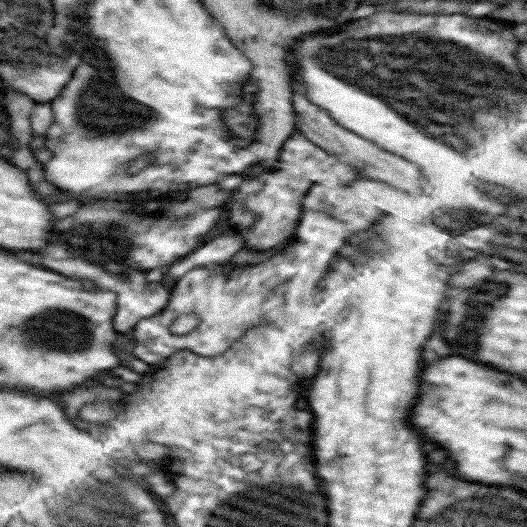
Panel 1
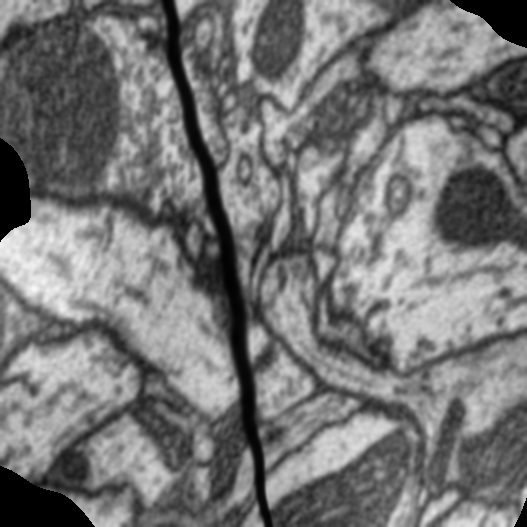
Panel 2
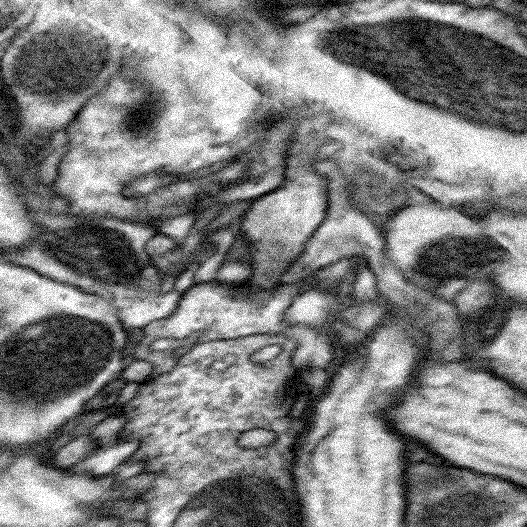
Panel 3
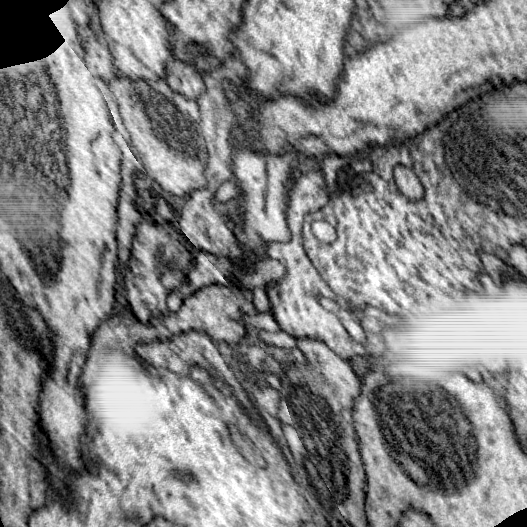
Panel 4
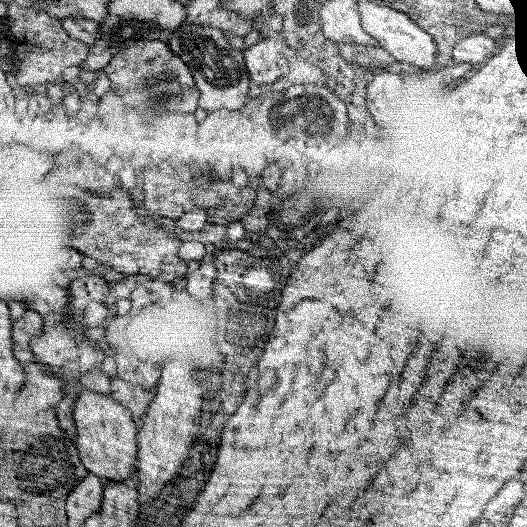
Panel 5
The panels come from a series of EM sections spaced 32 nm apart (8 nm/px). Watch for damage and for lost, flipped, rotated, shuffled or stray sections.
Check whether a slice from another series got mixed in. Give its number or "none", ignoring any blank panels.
5

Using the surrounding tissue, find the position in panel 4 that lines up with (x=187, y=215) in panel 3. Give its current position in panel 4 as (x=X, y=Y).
(x=249, y=395)

